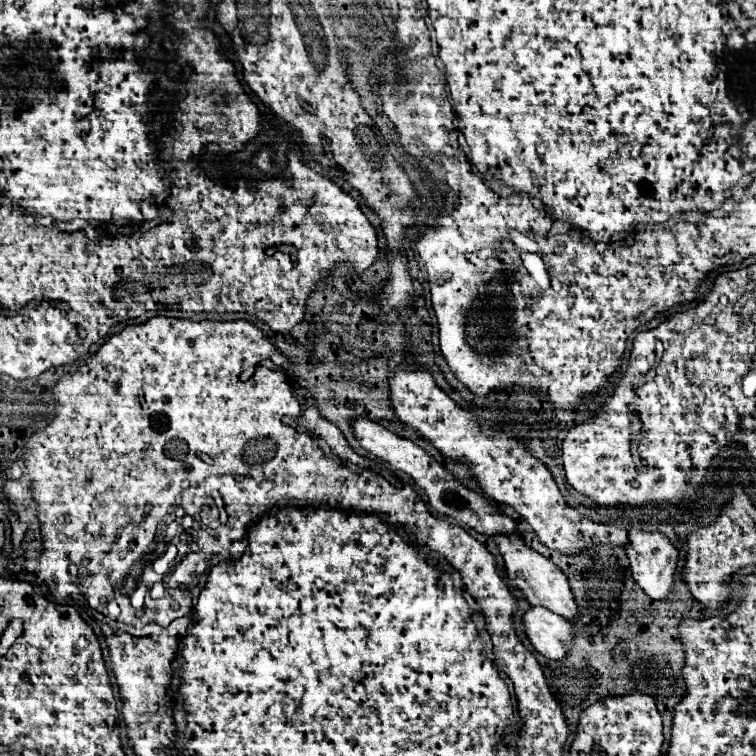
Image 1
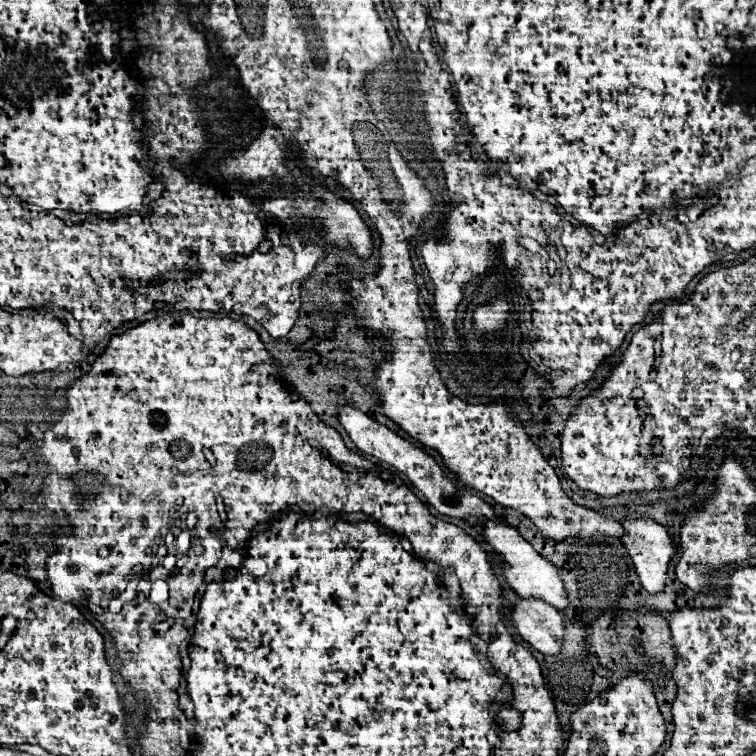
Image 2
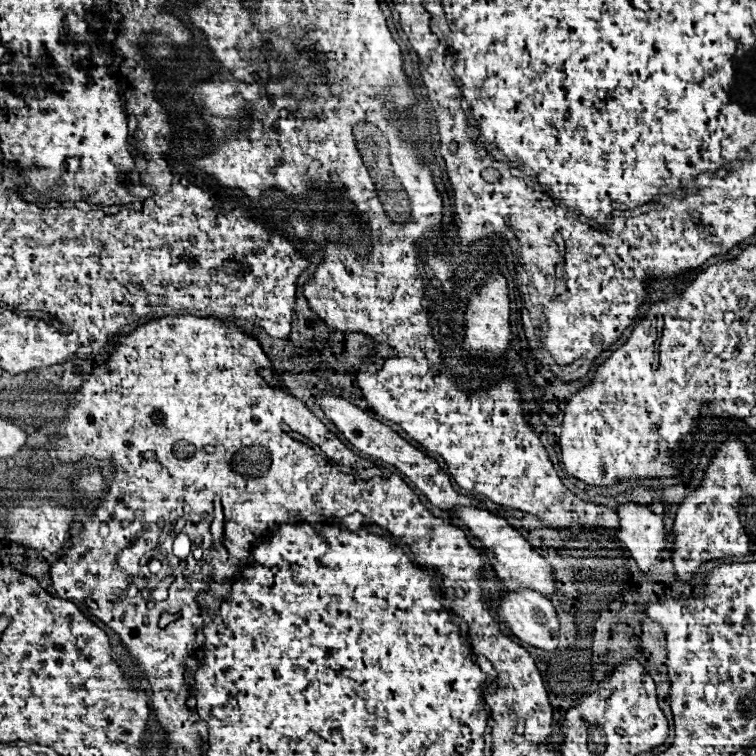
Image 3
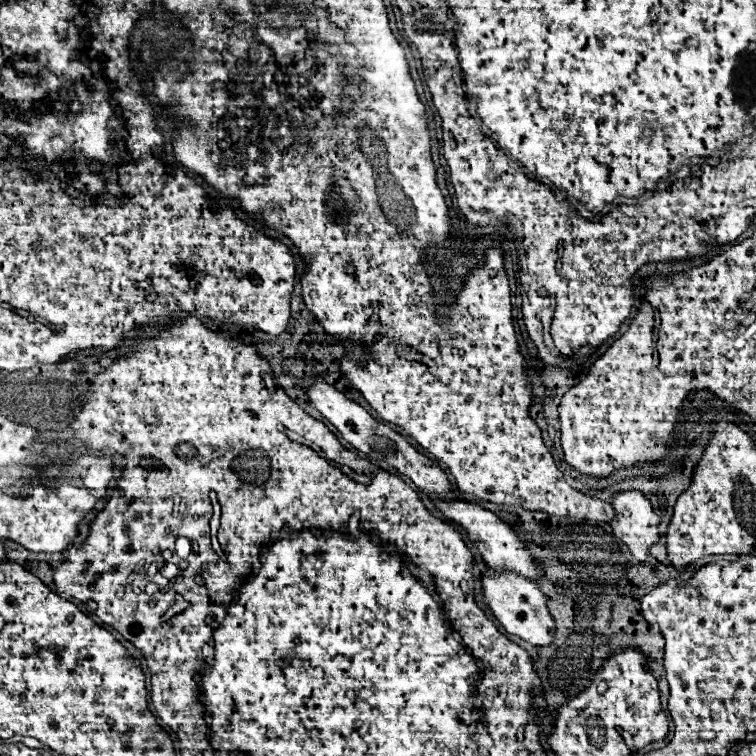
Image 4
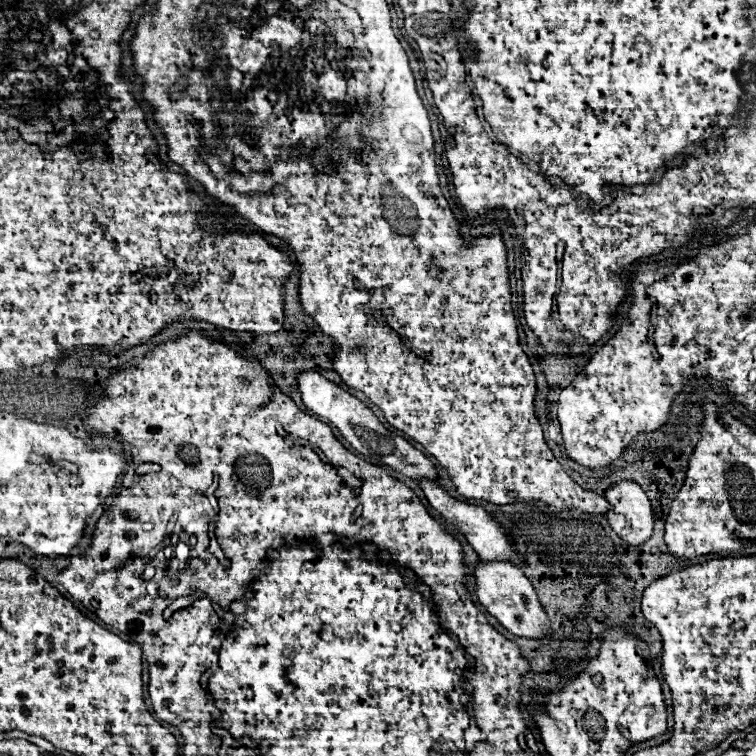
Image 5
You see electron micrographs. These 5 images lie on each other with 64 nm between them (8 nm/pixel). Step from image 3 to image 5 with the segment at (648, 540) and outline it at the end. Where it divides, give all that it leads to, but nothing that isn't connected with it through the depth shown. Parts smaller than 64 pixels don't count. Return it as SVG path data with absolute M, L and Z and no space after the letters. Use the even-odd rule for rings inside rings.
M622 480L606 490L610 510L606 518L614 532L628 544L642 544L654 528L652 506L646 492L632 480Z

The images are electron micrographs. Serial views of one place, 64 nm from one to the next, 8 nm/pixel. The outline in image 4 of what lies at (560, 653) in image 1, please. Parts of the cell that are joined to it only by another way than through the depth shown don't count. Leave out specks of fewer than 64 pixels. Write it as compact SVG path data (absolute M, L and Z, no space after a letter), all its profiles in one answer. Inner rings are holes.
M490 568L482 576L482 594L484 602L498 618L498 622L506 628L508 634L514 634L530 644L548 646L554 642L554 620L546 608L546 598L538 590L538 586L516 572L498 572Z

